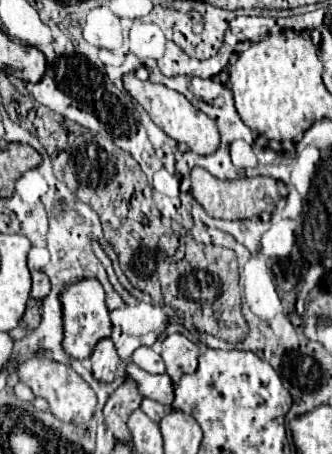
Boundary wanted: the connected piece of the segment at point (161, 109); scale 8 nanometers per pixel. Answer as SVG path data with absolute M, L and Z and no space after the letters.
M125 74L123 76L123 86L125 90L149 112L151 120L173 140L177 142L185 142L189 146L191 152L207 156L213 154L219 148L219 132L217 132L217 124L203 114L199 108L195 108L183 94L165 88L163 84L153 84L149 80L139 80L135 74Z

